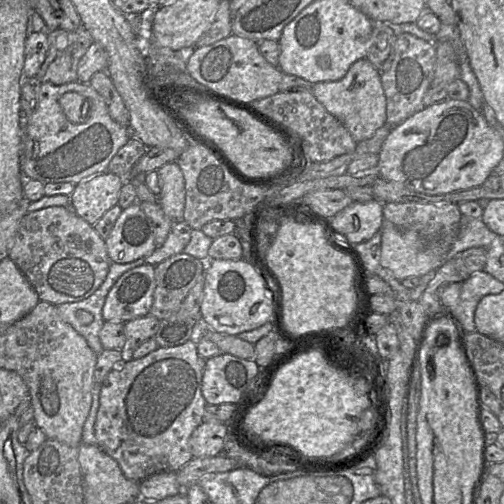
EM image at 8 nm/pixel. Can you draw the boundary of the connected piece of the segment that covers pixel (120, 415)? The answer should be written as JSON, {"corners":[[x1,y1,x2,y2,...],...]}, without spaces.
{"corners":[[189,340,179,346,157,348,140,359,127,357,105,377,94,424,96,445,117,462,127,479,140,483,158,472,177,472,193,458,190,436,203,422,207,405,201,392,204,367,205,359,198,354,195,340]]}

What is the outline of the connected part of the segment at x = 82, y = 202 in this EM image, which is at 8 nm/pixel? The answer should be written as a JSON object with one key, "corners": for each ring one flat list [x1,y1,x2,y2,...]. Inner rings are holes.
{"corners":[[108,171,84,179,75,185,70,195,71,209,89,225,95,225,108,210,118,204,119,193,123,184,124,178]]}

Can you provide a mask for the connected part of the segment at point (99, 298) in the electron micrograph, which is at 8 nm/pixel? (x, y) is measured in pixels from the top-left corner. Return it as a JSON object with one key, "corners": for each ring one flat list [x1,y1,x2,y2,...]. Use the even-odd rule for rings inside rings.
{"corners":[[144,259,126,264,111,262,104,282,92,295,79,302,56,306,62,320,72,326,86,340,97,356,104,350,99,333,105,323,102,309,109,290,123,273,144,263]]}

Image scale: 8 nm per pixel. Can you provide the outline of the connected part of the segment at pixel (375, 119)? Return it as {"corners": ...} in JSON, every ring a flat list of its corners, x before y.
{"corners":[[367,58,354,62,347,74,338,81,314,83,312,94,349,130,357,143,371,138,386,123,386,97,381,83,381,71]]}

